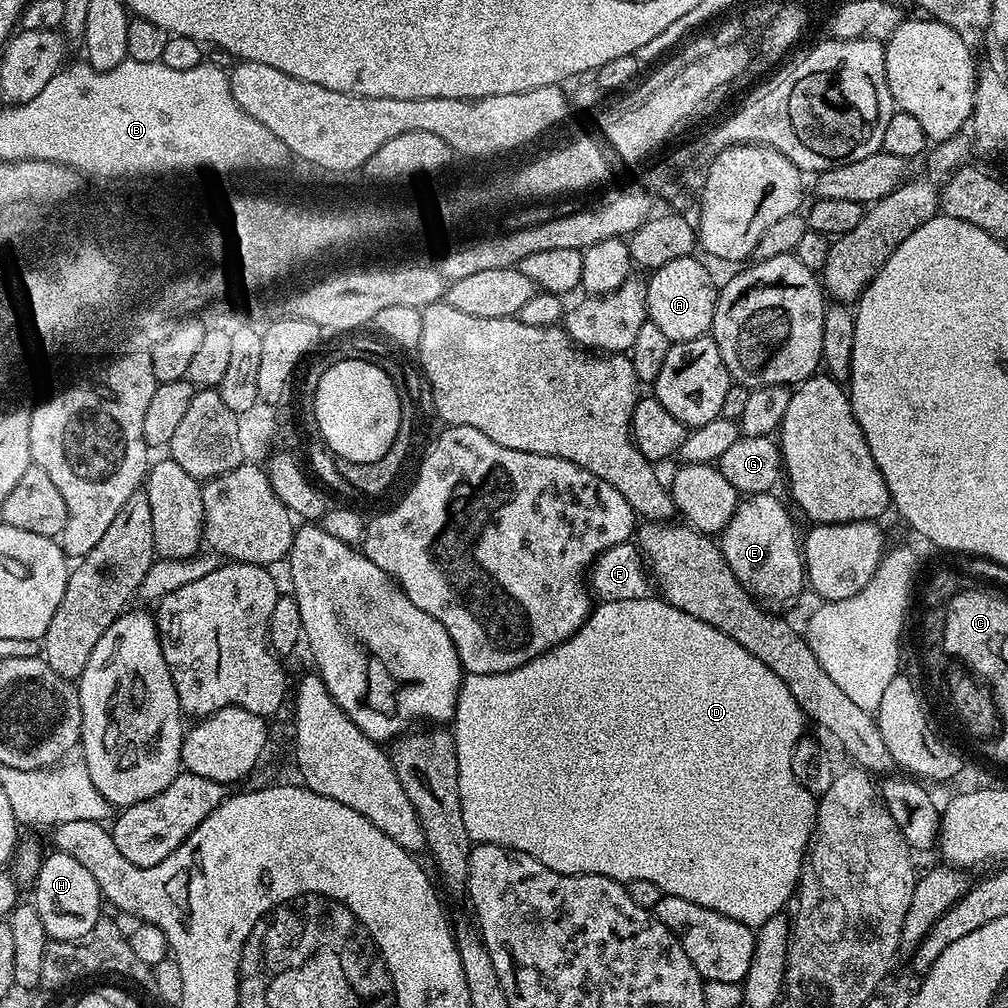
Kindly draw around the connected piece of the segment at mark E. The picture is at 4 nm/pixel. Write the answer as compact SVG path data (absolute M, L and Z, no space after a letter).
M772 492L745 495L736 505L730 522L719 533L718 543L734 578L750 593L753 600L769 610L784 610L806 588L802 540L796 537L792 516Z

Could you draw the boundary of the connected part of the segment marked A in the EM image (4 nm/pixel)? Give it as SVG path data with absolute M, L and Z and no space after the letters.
M695 255L674 258L647 277L646 302L648 319L659 326L673 342L709 335L716 309L718 284L712 281L708 268Z

